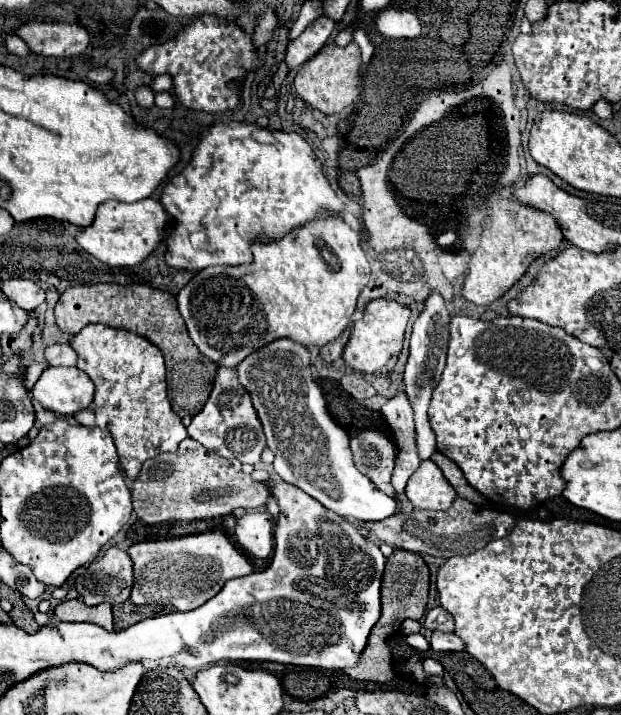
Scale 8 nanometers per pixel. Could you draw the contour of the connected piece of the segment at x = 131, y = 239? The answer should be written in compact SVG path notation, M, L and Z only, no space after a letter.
M144 199L138 203L106 201L98 207L92 225L76 235L76 241L84 251L110 267L132 267L144 261L156 245L168 237L168 227L170 217L158 199Z

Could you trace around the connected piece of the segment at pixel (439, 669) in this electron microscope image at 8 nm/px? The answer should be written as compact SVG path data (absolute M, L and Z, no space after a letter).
M424 659L426 677L444 677L444 667L434 659Z

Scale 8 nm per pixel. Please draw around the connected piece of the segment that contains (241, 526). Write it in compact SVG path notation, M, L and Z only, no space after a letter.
M248 511L238 519L236 541L256 559L266 559L272 553L274 517L268 511Z

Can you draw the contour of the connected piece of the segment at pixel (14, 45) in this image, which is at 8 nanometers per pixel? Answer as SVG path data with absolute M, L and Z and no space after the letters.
M8 35L6 37L6 49L10 51L10 53L14 53L14 55L18 55L18 57L28 57L32 51L28 49L28 45L20 39L20 37L16 37L16 35Z

